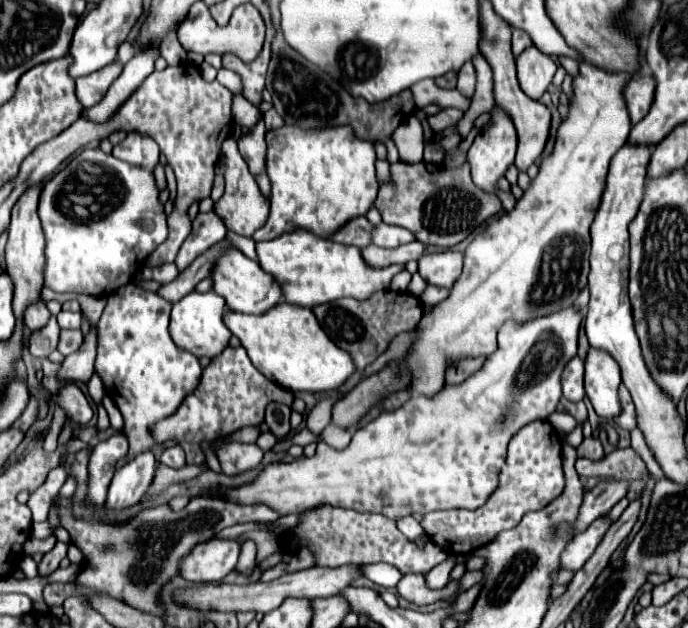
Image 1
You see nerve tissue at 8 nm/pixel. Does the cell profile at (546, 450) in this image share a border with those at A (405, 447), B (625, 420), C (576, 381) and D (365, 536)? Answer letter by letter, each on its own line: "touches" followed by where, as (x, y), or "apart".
A: touches (498, 476)
B: apart
C: apart
D: touches (437, 545)

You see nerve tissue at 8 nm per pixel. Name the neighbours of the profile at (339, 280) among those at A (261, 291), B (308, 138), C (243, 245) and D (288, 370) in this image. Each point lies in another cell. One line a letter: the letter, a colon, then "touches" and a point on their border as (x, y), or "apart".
A: touches (273, 278)
B: touches (293, 230)
C: touches (255, 251)
D: touches (297, 305)

